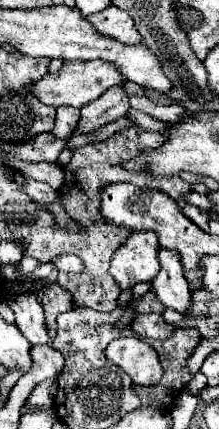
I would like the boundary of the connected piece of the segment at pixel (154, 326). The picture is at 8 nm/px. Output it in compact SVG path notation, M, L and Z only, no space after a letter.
M138 314L130 328L142 336L142 338L158 338L158 340L166 340L174 334L174 330L178 328L176 324L168 324L162 314Z

